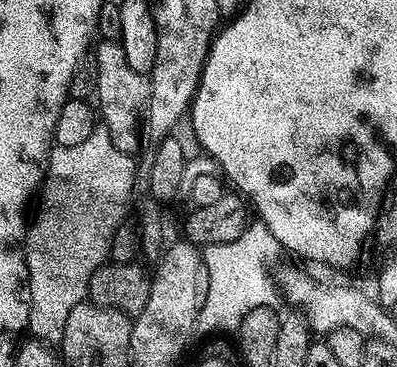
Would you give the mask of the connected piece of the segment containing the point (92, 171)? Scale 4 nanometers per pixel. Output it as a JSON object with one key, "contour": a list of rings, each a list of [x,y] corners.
{"contour":[[[98,125],[91,133],[91,137],[87,137],[87,141],[83,141],[80,145],[71,145],[70,147],[54,146],[49,153],[49,164],[45,166],[45,178],[43,180],[43,190],[41,195],[41,212],[37,216],[32,216],[31,222],[28,224],[25,233],[25,264],[29,270],[29,326],[28,334],[34,340],[40,341],[46,345],[60,344],[61,339],[65,336],[67,329],[67,317],[71,313],[71,309],[75,309],[75,305],[86,302],[89,294],[89,282],[91,281],[91,273],[95,273],[95,269],[102,267],[109,259],[109,250],[111,249],[111,241],[115,237],[115,233],[126,222],[125,214],[130,214],[132,200],[132,183],[135,181],[137,164],[133,155],[123,153],[119,149],[115,149],[115,145],[111,141],[111,137],[107,133],[104,125]]]}

